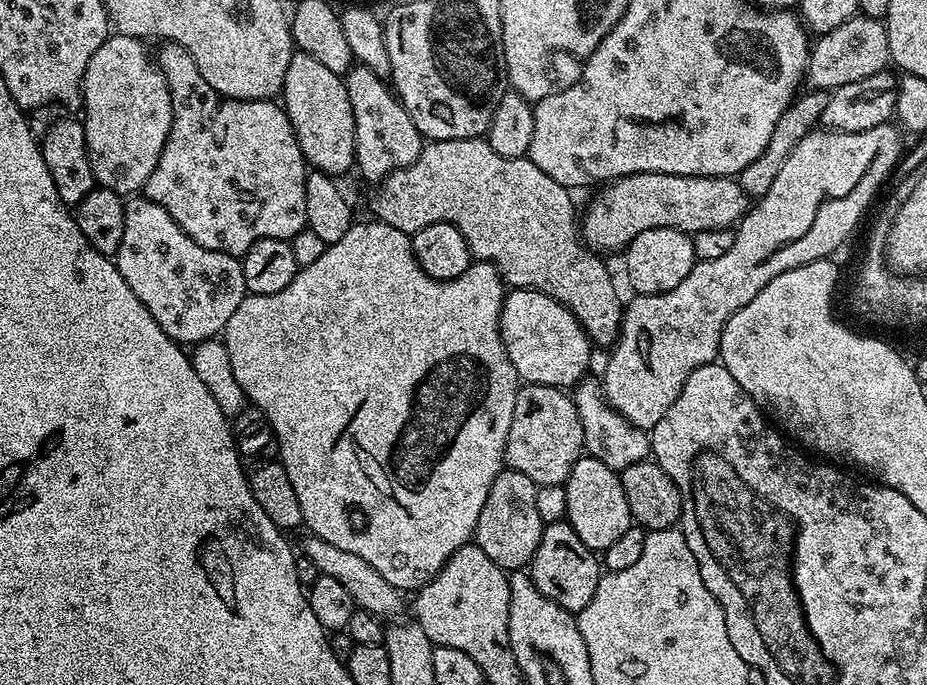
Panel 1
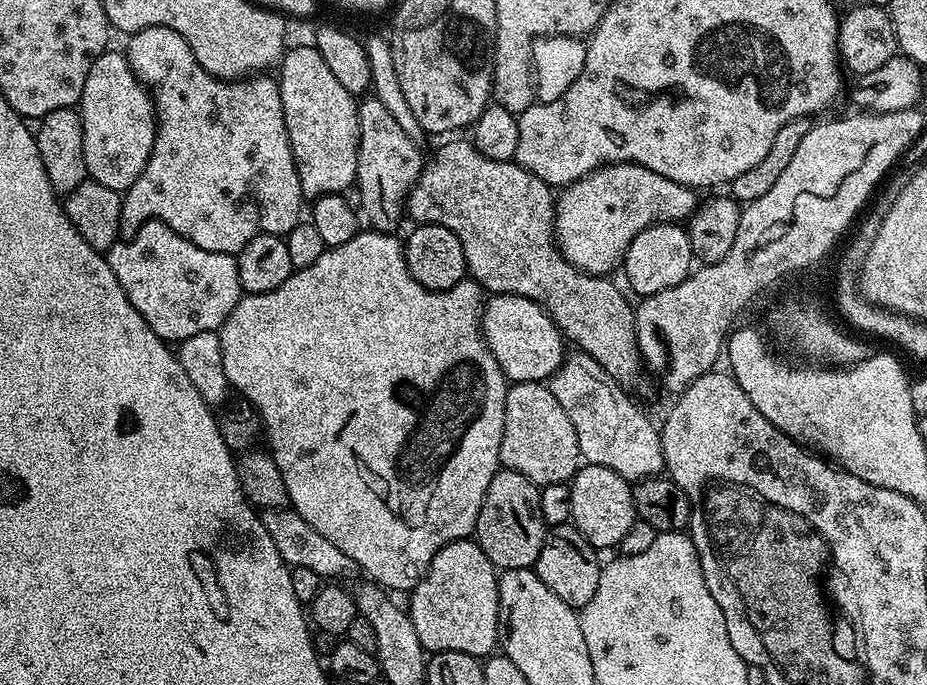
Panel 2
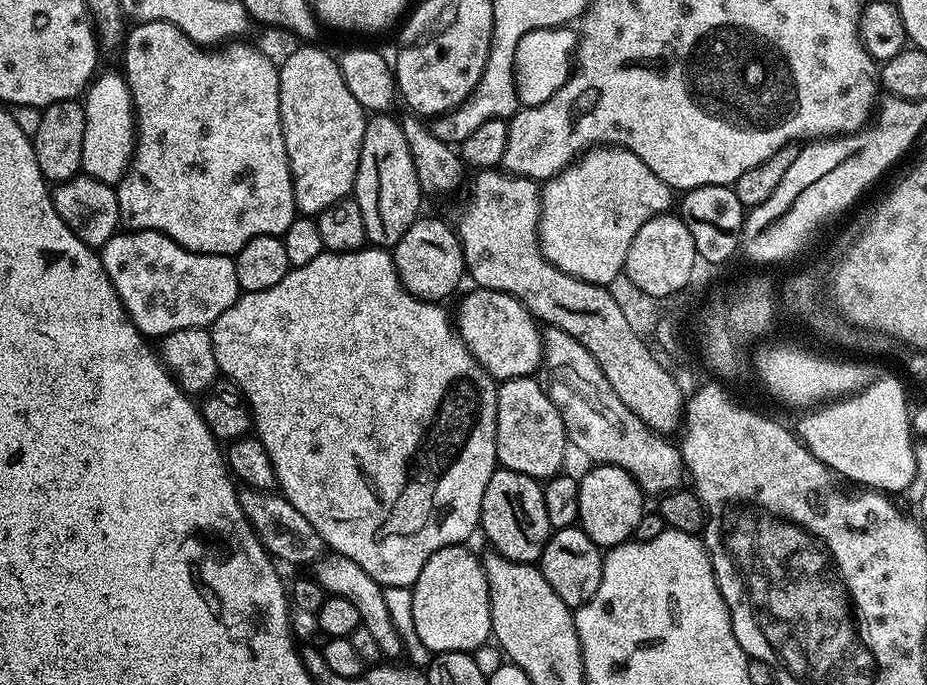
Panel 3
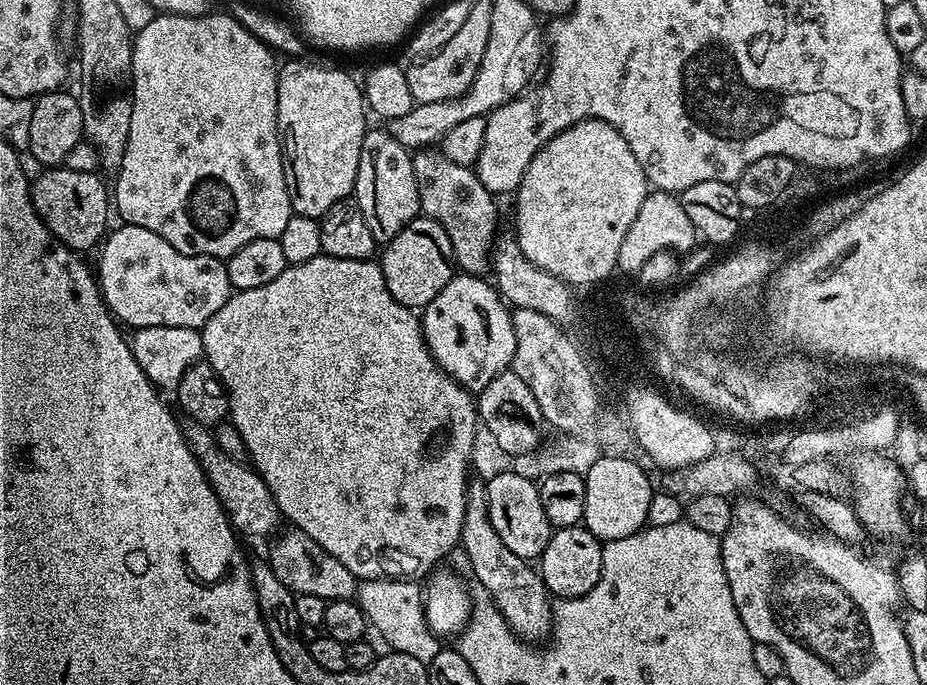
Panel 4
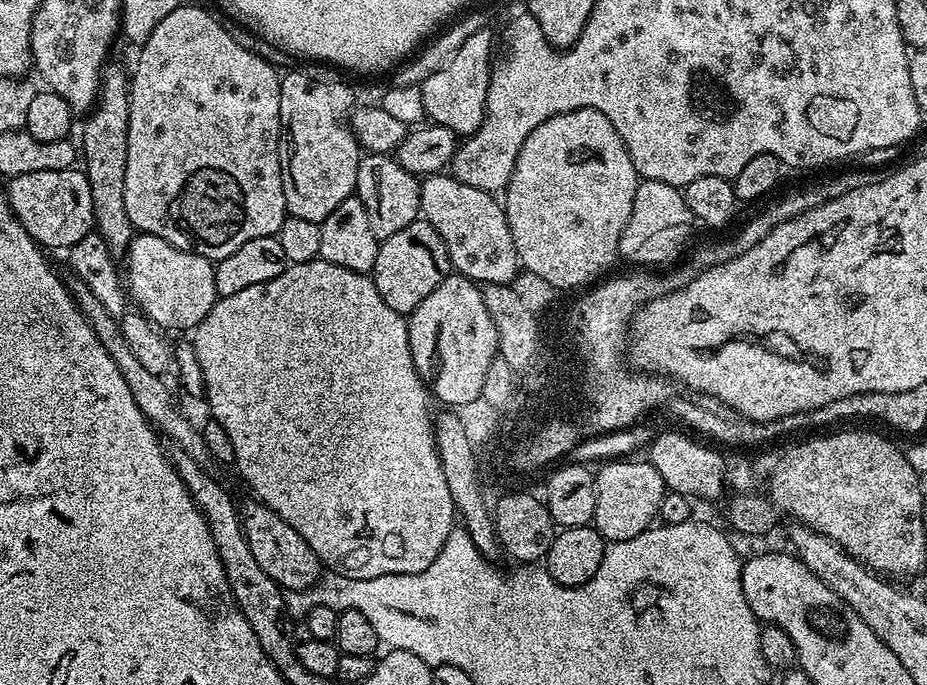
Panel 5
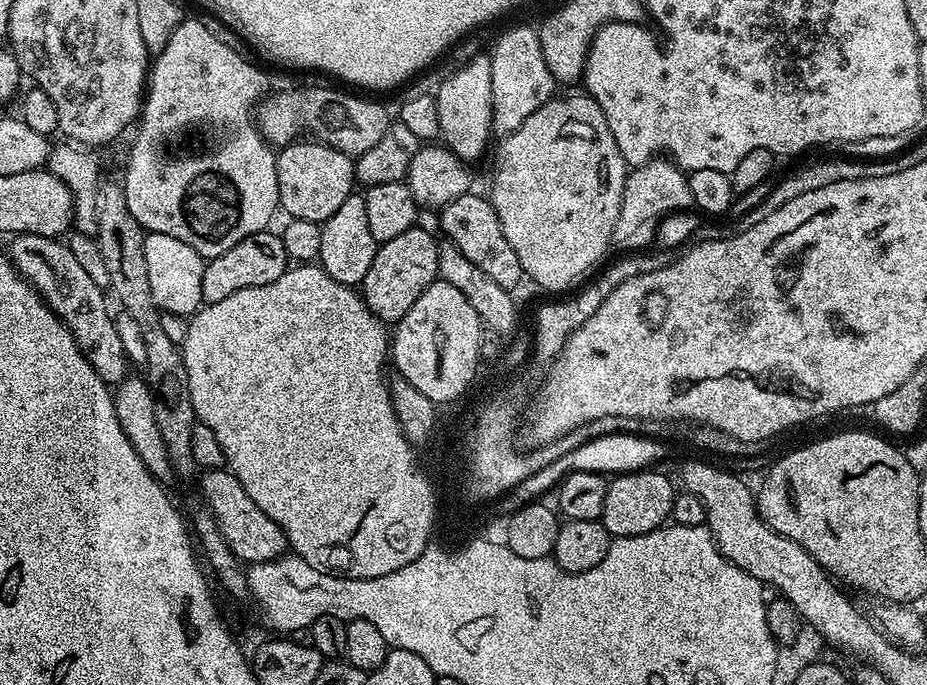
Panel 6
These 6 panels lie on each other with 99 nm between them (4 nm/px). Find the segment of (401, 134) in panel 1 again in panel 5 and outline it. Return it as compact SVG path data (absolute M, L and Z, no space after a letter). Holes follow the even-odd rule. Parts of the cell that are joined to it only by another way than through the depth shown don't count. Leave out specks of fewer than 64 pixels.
M368 154L358 166L355 195L359 196L366 214L370 214L370 227L379 240L406 230L410 222L420 216L420 180L411 176L399 162L388 154Z

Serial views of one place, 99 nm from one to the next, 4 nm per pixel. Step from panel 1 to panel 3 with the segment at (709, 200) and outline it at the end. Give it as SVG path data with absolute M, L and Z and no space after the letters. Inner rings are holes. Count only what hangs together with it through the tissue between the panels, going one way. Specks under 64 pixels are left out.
M615 146L589 147L556 176L543 181L540 188L538 227L540 252L558 270L591 284L607 286L612 279L623 273L626 250L630 250L634 234L638 234L638 230L646 226L650 218L665 215L671 209L668 208L671 204L673 207L673 189L666 182L662 182L662 178L658 178L654 170L646 166L646 162L642 162L638 154Z

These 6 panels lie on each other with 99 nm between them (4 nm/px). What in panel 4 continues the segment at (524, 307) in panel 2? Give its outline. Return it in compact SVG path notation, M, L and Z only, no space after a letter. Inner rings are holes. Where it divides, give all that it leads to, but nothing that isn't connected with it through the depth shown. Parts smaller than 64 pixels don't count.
M467 274L453 275L446 286L442 286L438 298L434 298L422 309L422 327L424 341L429 354L436 364L460 383L461 388L467 388L473 394L479 394L491 380L500 372L507 372L512 367L512 359L516 353L516 339L512 325L512 312L499 292L487 279Z

